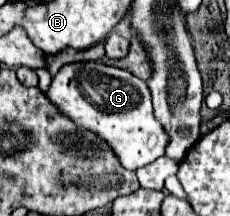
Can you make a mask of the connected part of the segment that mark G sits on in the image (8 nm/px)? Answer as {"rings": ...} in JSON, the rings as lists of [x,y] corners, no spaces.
{"rings":[[[101,60],[65,64],[53,76],[47,98],[75,126],[99,136],[113,150],[119,164],[127,170],[139,170],[141,166],[151,164],[151,160],[163,156],[167,134],[151,116],[153,106],[149,86],[131,72],[109,66]]]}

